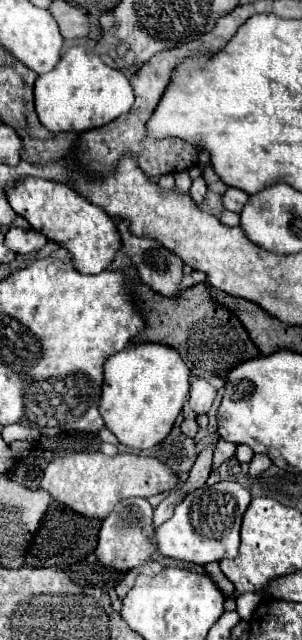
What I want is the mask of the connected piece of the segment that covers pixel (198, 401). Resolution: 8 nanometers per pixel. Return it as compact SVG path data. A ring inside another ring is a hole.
M196 378L190 388L190 408L194 414L206 414L214 402L214 396L216 390L204 378Z

